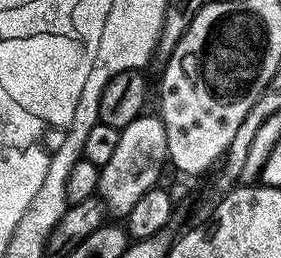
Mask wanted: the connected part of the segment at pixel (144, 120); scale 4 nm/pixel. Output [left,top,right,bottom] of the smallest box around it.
[98,114,168,217]

